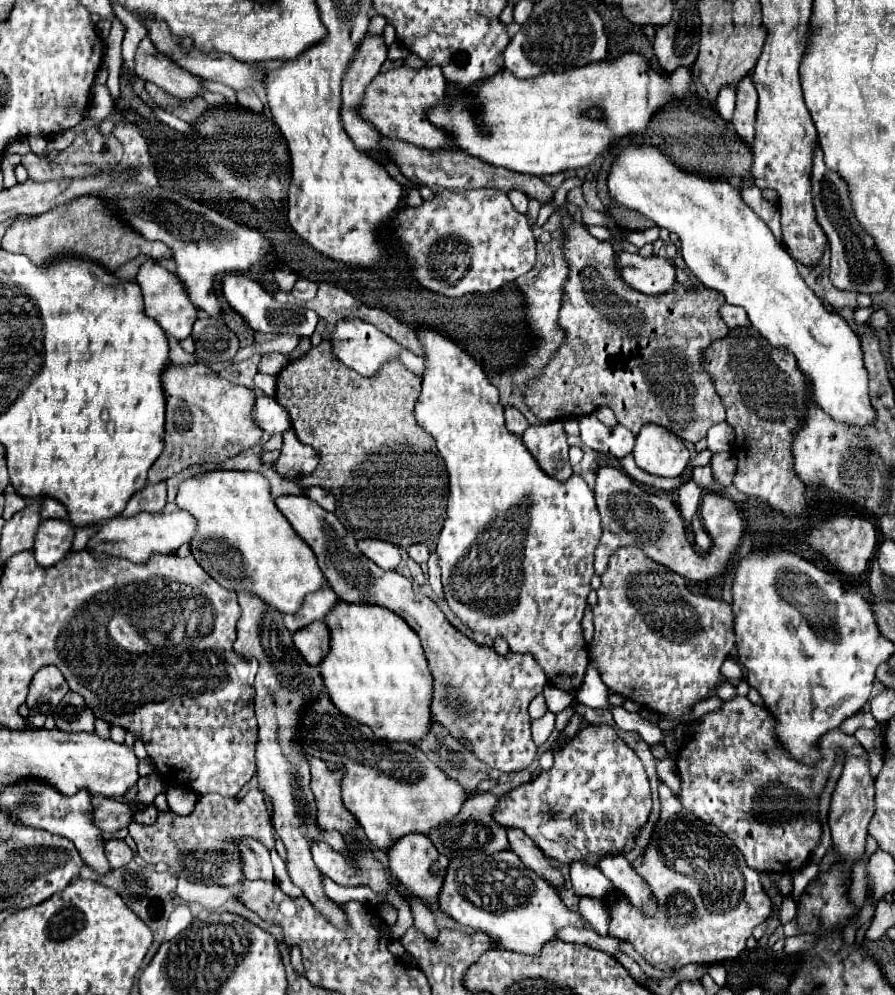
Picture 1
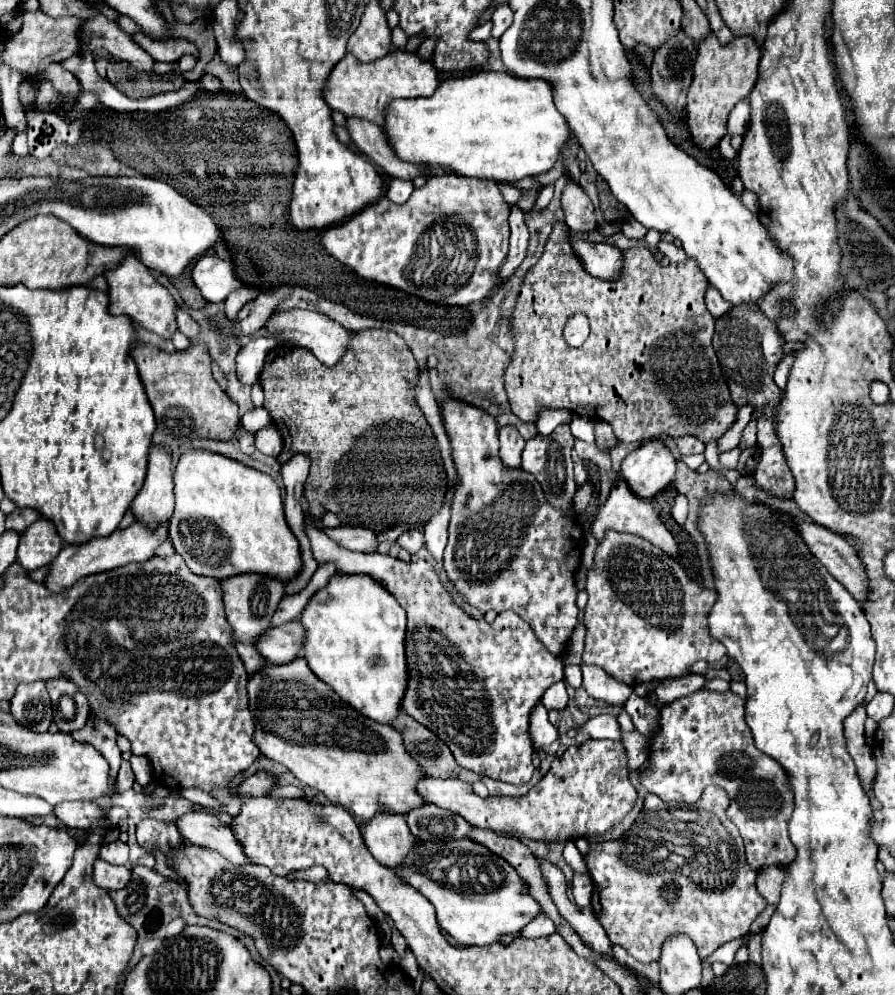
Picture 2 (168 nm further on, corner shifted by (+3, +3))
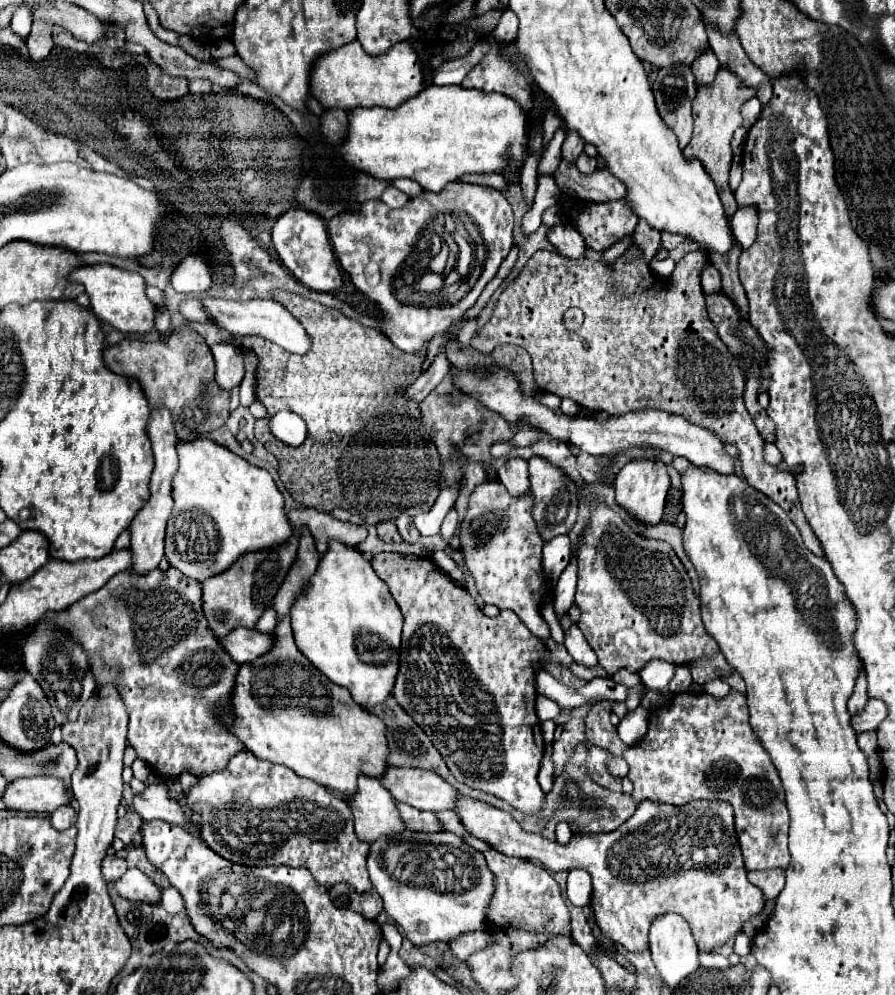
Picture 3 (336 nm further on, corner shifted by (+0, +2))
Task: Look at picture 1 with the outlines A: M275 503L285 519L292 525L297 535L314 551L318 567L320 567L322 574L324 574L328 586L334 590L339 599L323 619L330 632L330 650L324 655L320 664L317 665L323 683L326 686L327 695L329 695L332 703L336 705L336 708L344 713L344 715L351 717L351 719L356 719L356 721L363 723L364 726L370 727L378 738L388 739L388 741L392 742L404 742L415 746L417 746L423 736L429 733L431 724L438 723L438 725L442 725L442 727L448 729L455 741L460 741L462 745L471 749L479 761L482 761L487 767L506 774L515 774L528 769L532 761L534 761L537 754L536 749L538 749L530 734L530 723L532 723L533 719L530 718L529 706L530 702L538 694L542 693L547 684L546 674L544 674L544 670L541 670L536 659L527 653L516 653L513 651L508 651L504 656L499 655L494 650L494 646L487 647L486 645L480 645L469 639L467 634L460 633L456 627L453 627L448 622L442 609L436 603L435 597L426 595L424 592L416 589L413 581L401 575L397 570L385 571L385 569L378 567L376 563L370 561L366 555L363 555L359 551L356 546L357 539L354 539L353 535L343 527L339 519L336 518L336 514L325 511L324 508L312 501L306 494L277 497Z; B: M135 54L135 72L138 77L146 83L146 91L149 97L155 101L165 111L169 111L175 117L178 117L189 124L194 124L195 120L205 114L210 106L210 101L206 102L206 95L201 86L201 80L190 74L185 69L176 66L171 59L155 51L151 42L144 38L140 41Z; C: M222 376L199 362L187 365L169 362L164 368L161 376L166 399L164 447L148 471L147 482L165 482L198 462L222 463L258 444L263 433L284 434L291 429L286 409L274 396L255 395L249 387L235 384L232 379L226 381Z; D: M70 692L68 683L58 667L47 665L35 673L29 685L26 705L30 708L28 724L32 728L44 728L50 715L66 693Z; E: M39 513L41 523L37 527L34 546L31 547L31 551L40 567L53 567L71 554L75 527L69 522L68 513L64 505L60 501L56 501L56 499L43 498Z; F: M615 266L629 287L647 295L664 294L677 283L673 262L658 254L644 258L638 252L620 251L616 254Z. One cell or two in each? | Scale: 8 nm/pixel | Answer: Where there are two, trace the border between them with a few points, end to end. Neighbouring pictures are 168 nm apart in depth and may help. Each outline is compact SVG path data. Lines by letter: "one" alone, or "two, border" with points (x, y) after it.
A: two, border (339, 600), (385, 606), (393, 610), (414, 631), (432, 677), (429, 711), (433, 722)
B: two, border (147, 82), (152, 82), (161, 89), (180, 98), (203, 95)
C: two, border (256, 395), (252, 408), (252, 417), (256, 425), (263, 432)
D: one
E: two, border (41, 520), (47, 518), (68, 520)
F: one

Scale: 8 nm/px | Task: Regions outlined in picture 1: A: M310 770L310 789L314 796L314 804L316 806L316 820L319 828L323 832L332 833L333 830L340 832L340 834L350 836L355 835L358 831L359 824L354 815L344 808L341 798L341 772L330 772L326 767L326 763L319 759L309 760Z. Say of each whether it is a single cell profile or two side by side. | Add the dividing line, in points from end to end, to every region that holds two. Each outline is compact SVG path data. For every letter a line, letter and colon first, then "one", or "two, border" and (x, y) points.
A: one

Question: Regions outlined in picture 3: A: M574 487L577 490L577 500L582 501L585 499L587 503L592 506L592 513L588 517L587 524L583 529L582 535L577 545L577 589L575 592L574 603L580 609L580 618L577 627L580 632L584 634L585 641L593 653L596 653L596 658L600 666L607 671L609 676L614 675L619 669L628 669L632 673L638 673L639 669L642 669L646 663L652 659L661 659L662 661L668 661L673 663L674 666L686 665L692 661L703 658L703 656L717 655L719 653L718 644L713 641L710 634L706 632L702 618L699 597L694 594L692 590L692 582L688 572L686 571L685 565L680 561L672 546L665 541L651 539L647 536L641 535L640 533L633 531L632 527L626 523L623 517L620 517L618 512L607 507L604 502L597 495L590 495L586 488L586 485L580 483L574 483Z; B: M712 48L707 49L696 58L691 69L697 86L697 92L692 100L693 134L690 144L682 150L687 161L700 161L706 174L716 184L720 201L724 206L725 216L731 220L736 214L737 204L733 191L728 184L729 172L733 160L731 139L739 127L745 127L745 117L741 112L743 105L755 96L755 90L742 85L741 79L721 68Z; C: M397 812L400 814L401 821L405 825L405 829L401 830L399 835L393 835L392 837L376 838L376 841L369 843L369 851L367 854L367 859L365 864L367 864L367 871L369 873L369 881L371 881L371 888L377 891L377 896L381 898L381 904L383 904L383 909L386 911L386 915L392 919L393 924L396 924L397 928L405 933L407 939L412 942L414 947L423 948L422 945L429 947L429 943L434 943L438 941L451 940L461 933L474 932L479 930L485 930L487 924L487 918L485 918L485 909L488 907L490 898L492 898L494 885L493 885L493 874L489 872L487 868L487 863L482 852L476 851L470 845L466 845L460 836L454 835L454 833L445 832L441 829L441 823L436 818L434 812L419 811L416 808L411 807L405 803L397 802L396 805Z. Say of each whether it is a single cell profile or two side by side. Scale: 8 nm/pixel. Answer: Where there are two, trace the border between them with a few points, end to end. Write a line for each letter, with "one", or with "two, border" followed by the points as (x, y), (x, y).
A: one
B: two, border (720, 67), (710, 84), (697, 87)
C: two, border (405, 828), (423, 832), (441, 830)

